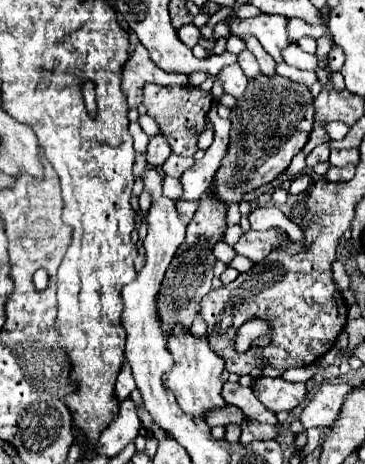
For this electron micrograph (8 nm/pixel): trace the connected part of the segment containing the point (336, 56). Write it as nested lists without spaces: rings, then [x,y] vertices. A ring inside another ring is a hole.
[[[335,44],[335,46],[331,48],[331,52],[329,52],[329,72],[337,72],[337,70],[341,70],[343,60],[345,60],[345,56],[343,56],[341,48]]]

